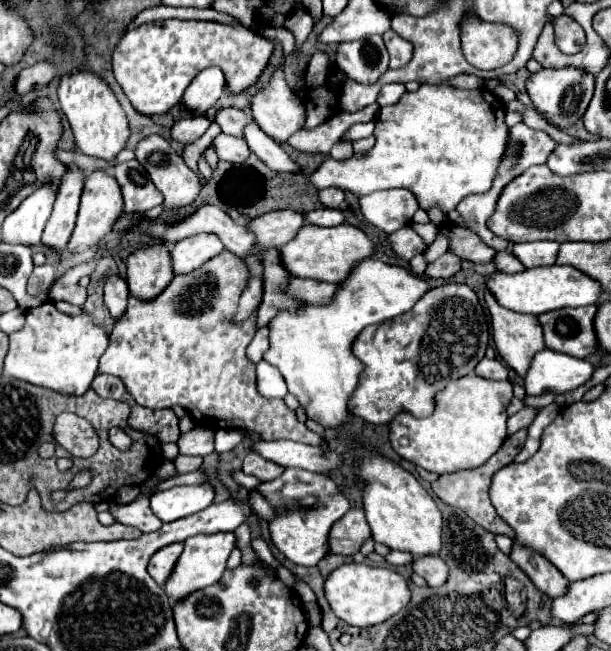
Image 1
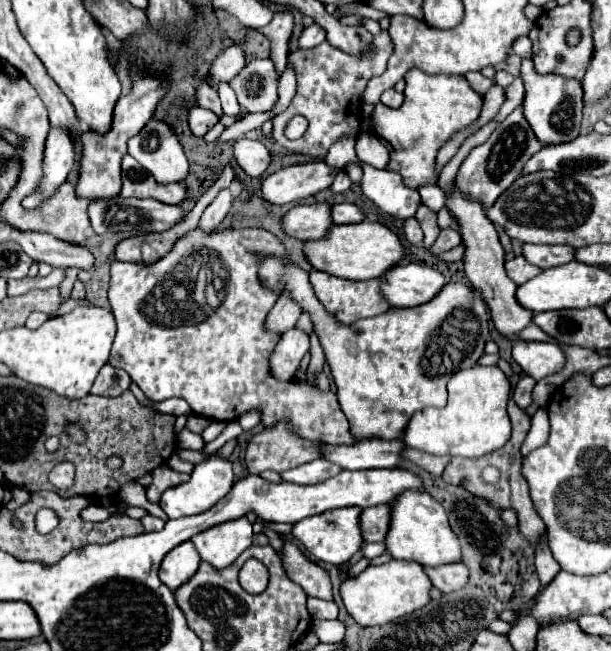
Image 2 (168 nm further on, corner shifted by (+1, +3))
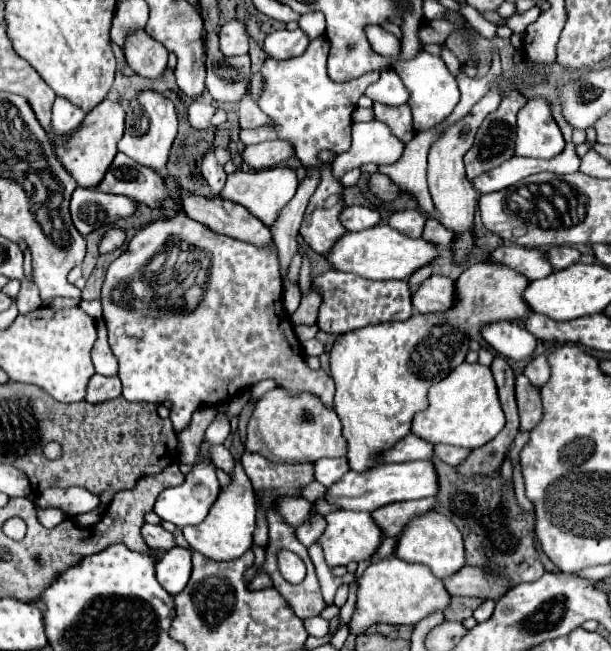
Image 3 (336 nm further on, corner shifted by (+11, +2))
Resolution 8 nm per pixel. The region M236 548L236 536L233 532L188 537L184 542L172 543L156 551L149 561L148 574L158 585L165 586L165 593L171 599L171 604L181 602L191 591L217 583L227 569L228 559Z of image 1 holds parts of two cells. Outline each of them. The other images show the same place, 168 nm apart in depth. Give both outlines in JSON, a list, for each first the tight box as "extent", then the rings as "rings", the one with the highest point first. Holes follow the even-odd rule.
[{"extent":[165,532,237,604],"rings":[[[221,532],[207,535],[188,537],[184,543],[184,550],[172,571],[172,575],[165,584],[165,593],[171,599],[171,604],[181,602],[191,591],[212,586],[221,579],[232,551],[237,548],[236,536],[233,532]]]},{"extent":[147,542,184,586],"rings":[[[183,542],[172,543],[158,551],[149,561],[147,567],[148,574],[152,579],[158,583],[158,585],[165,586],[168,582],[168,578],[172,575],[172,571],[184,550]]]}]

